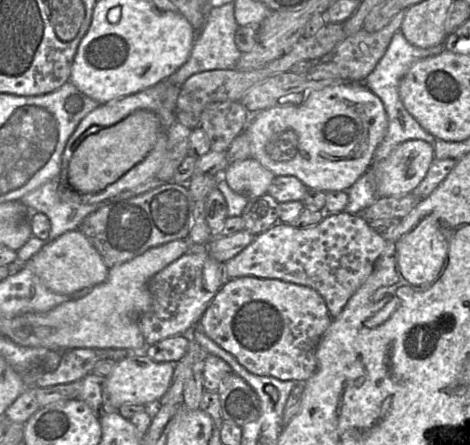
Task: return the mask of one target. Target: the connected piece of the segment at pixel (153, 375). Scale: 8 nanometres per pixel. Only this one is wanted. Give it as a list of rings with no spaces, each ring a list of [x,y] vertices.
[[[147,355],[128,356],[117,362],[107,377],[107,387],[112,404],[119,409],[124,404],[157,405],[167,393],[177,362],[156,362]]]

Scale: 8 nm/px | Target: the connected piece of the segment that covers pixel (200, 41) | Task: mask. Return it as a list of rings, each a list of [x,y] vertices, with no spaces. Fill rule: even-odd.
[[[234,3],[209,8],[203,28],[197,32],[190,56],[186,63],[165,79],[168,83],[181,86],[190,76],[209,70],[236,69],[241,52],[235,43],[235,33],[239,25],[234,16]]]

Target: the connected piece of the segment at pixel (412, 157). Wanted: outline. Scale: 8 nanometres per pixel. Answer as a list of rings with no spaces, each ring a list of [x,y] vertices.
[[[424,140],[405,141],[377,164],[372,160],[377,195],[379,198],[403,197],[412,193],[426,176],[433,160],[434,146]]]

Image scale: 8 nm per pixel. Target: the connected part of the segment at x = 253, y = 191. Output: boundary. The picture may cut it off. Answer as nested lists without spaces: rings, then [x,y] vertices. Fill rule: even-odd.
[[[252,157],[227,166],[222,177],[236,193],[255,199],[268,192],[275,175]]]

